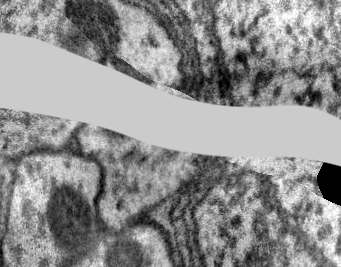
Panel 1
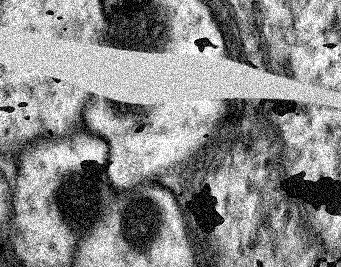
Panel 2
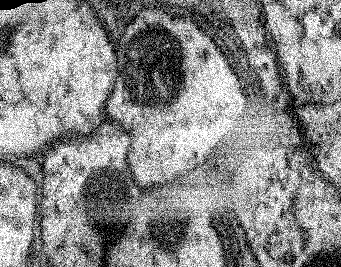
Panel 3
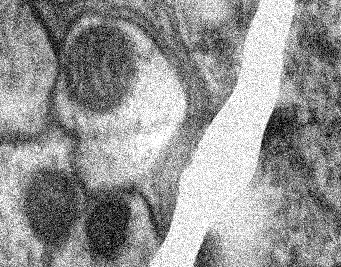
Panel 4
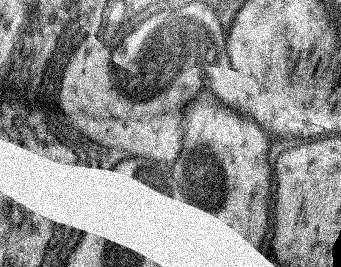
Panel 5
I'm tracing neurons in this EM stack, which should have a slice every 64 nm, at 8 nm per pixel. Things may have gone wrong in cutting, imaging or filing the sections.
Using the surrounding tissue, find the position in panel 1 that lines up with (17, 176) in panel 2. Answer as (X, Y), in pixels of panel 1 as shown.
(15, 183)

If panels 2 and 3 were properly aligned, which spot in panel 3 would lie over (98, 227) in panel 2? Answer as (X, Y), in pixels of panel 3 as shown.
(124, 224)

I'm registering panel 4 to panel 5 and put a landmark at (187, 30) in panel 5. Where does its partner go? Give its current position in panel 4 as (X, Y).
(95, 41)

